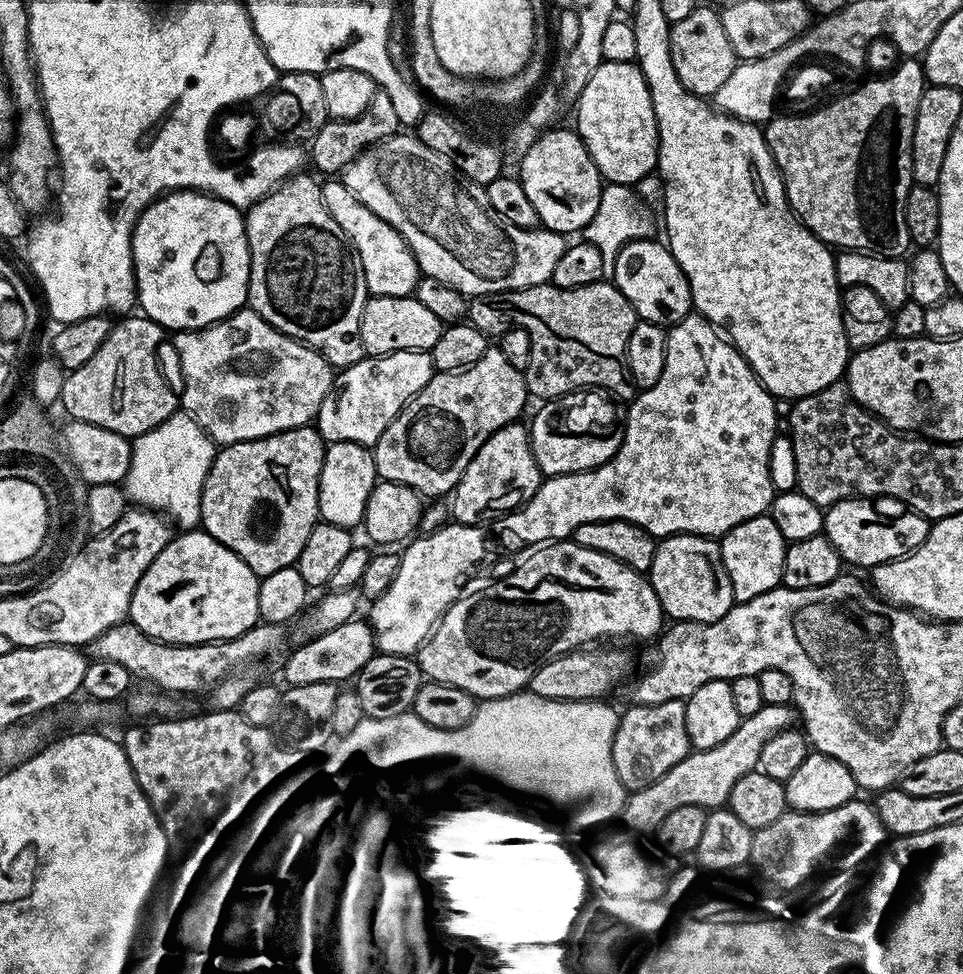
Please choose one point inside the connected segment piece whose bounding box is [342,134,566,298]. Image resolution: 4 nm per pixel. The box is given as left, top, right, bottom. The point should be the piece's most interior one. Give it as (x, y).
(445, 217)

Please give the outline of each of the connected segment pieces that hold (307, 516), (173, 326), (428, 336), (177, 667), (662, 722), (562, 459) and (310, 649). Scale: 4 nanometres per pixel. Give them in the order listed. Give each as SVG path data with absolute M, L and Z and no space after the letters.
M312 426L291 428L285 432L275 432L272 436L263 436L257 440L247 440L246 442L221 447L212 459L212 468L208 471L208 477L204 483L202 498L200 499L200 524L203 531L211 534L218 542L222 542L222 546L234 550L234 554L238 554L238 558L242 558L242 562L246 562L246 566L250 566L250 570L254 570L257 576L261 578L274 574L274 570L293 567L298 554L302 554L302 546L306 546L306 538L310 538L310 530L321 519L319 512L319 478L320 471L323 468L325 449L326 441Z
M181 190L152 201L132 231L132 269L136 272L136 298L143 315L166 330L205 328L241 311L248 303L252 263L241 209L216 196Z
M369 295L368 301L362 310L362 322L360 323L360 333L364 343L364 351L369 356L385 356L394 354L402 350L411 352L426 352L432 349L434 342L444 332L446 325L443 320L436 317L422 302L418 302L415 295L410 296L373 296Z
M125 622L110 626L110 630L93 640L90 652L92 651L91 655L95 658L111 658L112 661L126 666L133 678L140 679L141 676L148 683L145 685L155 686L157 689L165 688L168 692L206 692L221 680L231 677L235 668L274 651L284 632L281 625L258 622L236 640L215 640L205 644L167 644L138 630L136 624Z
M671 700L670 702L658 702L652 706L634 704L625 707L625 712L619 713L616 721L616 733L612 742L612 757L614 758L614 770L622 782L622 786L629 793L638 791L640 788L650 786L666 770L678 766L682 758L686 758L690 751L688 735L686 734L686 710L684 709L683 700Z
M577 390L539 406L530 423L530 439L536 464L545 477L589 472L609 460L624 441L625 409L603 391Z
M353 618L342 626L334 626L334 630L326 630L313 635L312 640L300 644L288 656L284 664L285 685L306 686L310 682L330 682L336 684L340 680L351 681L370 662L377 651L376 640L372 637L372 626L367 619Z

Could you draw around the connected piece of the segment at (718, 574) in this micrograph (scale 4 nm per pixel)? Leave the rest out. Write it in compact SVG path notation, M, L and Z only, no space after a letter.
M681 532L674 536L665 536L657 543L654 550L654 562L646 573L652 584L654 594L658 594L658 602L662 606L665 617L669 621L689 620L699 624L709 624L722 618L732 609L732 587L730 578L724 569L719 543L707 536L694 536L690 532Z

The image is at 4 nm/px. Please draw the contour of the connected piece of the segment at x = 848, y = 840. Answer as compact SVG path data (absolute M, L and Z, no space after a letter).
M850 799L842 806L825 812L789 810L774 818L774 822L768 826L755 829L752 834L752 867L765 881L772 883L773 880L781 884L784 890L796 890L792 888L806 883L819 868L859 869L869 859L867 856L871 852L881 851L886 840L875 807L869 801L867 804L860 799Z

